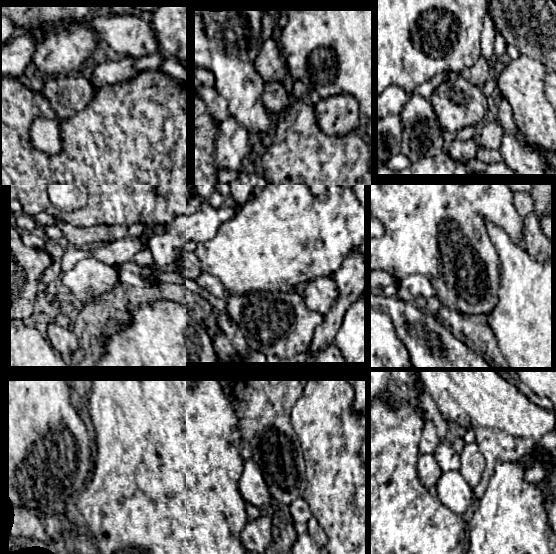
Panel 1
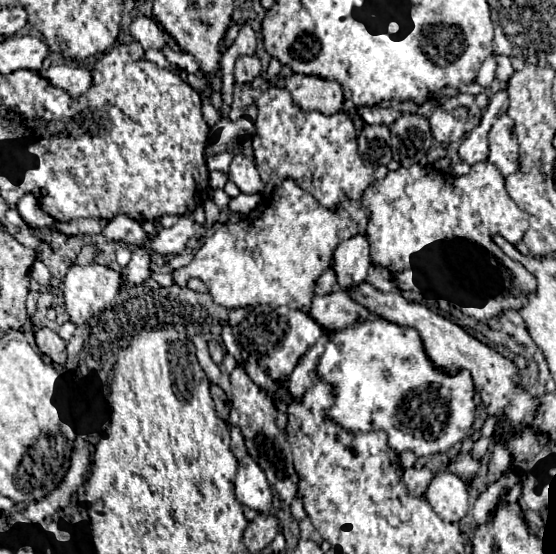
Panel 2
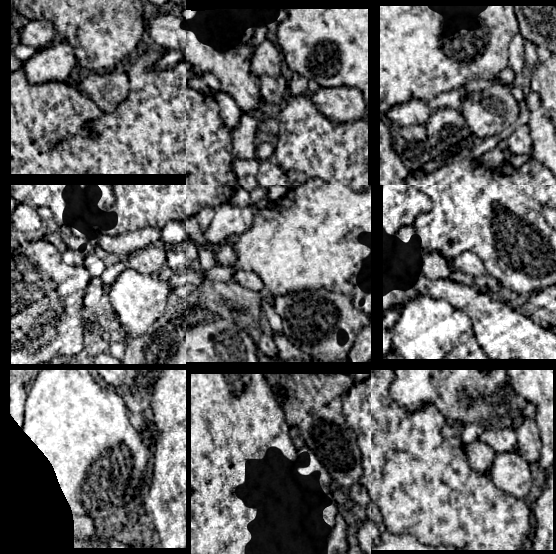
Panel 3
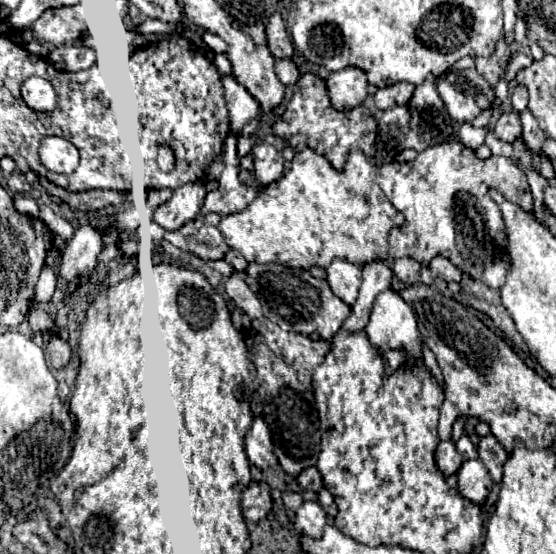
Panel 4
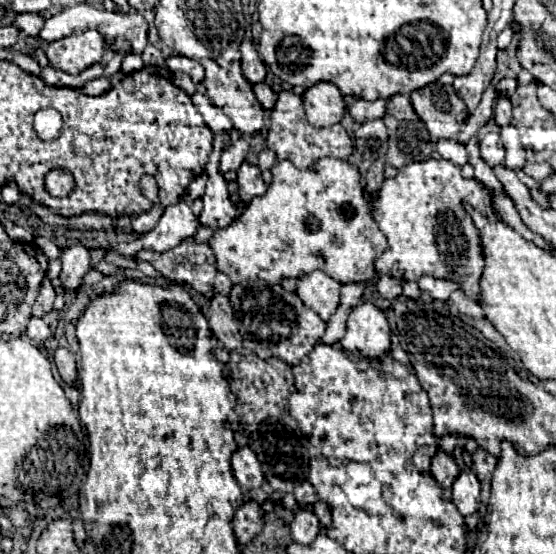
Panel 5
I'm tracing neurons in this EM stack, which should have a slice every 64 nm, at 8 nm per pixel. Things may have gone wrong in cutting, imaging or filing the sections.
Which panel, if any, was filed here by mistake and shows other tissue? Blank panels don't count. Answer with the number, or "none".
none

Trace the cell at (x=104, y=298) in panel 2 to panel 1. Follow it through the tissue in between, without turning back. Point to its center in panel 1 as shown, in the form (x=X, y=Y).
(x=93, y=277)

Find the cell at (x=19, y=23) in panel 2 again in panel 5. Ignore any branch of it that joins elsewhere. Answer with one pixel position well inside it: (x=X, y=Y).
(x=31, y=25)

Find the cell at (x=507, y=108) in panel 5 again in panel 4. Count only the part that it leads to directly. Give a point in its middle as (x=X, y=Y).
(x=520, y=98)

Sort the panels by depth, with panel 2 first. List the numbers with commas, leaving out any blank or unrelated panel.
2, 3, 1, 4, 5

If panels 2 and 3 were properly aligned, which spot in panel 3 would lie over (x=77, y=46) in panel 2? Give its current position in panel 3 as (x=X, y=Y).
(x=103, y=53)

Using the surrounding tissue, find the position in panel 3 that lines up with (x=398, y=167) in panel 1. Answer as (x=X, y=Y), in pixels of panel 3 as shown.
(x=426, y=172)

